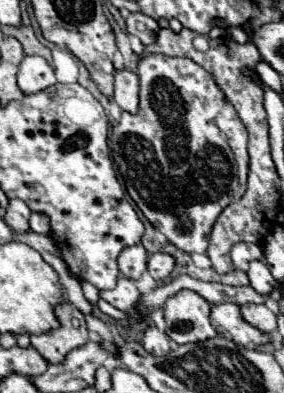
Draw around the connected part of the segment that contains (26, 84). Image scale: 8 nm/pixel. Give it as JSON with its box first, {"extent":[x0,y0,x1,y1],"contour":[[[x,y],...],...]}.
{"extent":[17,56,57,94],"contour":[[[41,56],[23,58],[23,62],[19,66],[19,74],[17,74],[17,84],[23,90],[23,94],[45,90],[45,88],[53,86],[55,82],[57,82],[55,72],[45,58],[41,58]]]}

